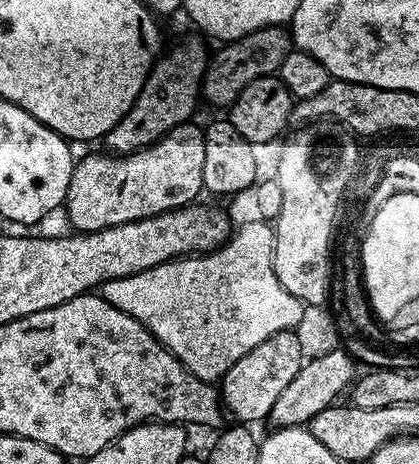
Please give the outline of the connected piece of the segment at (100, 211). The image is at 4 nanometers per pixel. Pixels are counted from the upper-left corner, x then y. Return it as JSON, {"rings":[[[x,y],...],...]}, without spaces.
{"rings":[[[193,121],[177,126],[172,132],[165,134],[159,142],[137,150],[135,154],[86,154],[77,159],[72,172],[72,180],[68,180],[68,192],[64,203],[66,218],[75,231],[91,234],[104,228],[112,228],[120,224],[135,222],[148,216],[163,214],[166,210],[174,210],[178,206],[189,206],[195,201],[204,187],[204,130]]]}

